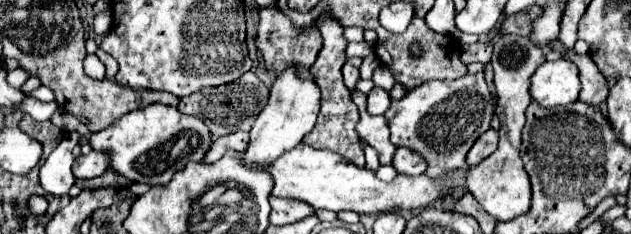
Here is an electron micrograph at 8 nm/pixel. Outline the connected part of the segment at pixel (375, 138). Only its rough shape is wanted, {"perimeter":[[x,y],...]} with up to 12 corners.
{"perimeter":[[352,90],[360,112],[360,140],[390,164],[396,146],[390,142],[384,116],[368,116],[366,94]]}

